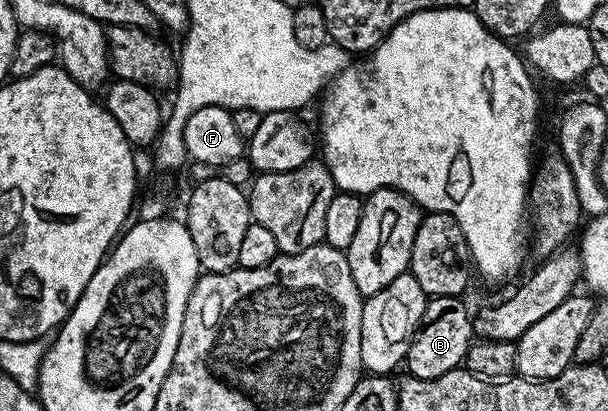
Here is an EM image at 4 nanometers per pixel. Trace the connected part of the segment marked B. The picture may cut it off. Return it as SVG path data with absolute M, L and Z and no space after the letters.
M461 297L430 298L424 308L422 322L410 339L410 347L404 359L409 377L432 380L444 376L444 372L459 369L465 363L466 353L475 337L472 310L462 303Z

